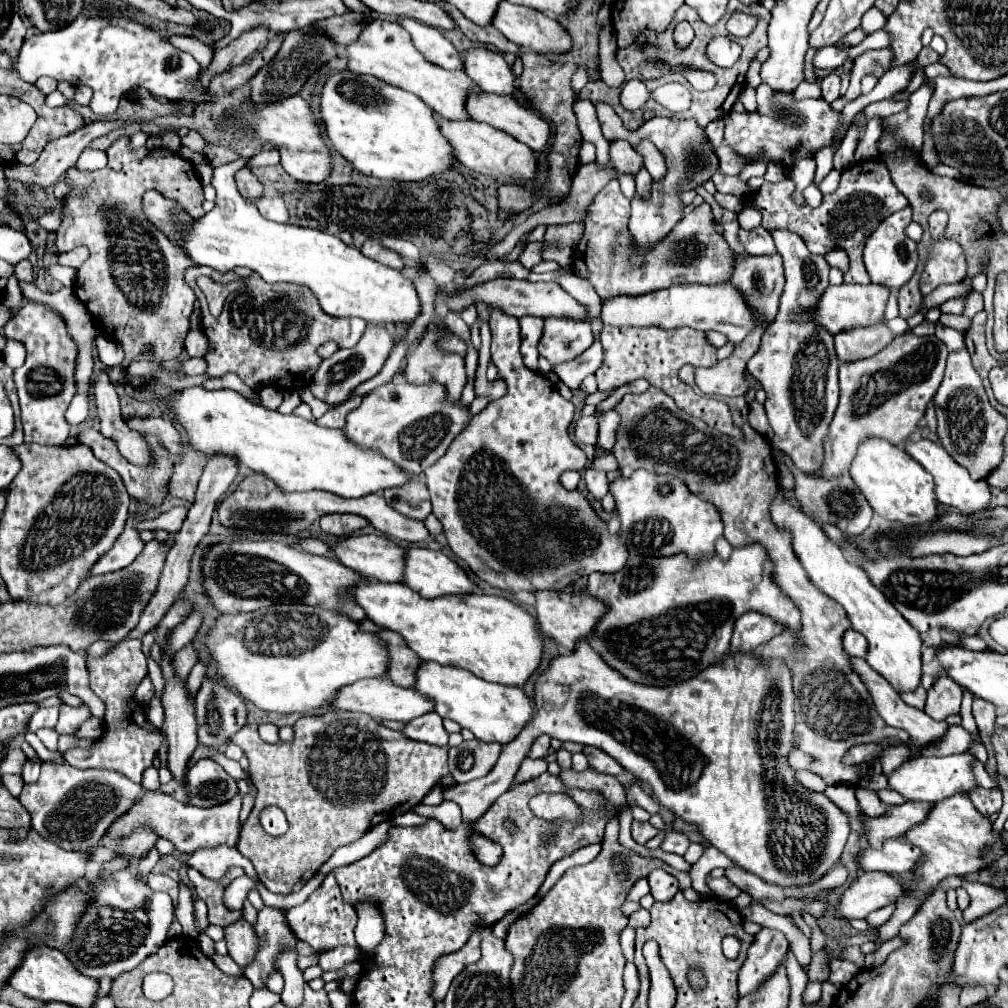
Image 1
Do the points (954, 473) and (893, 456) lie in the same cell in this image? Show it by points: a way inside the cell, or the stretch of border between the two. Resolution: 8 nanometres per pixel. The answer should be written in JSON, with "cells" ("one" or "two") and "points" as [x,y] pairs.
{"cells":"two","points":[[902,446],[924,470],[929,472],[929,475],[933,476],[933,481],[936,483],[936,498],[939,503]]}

